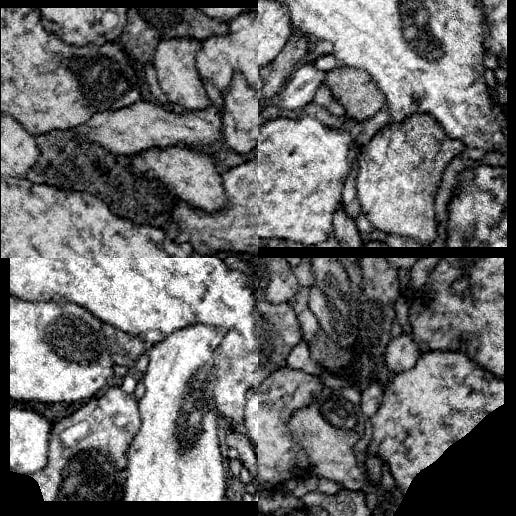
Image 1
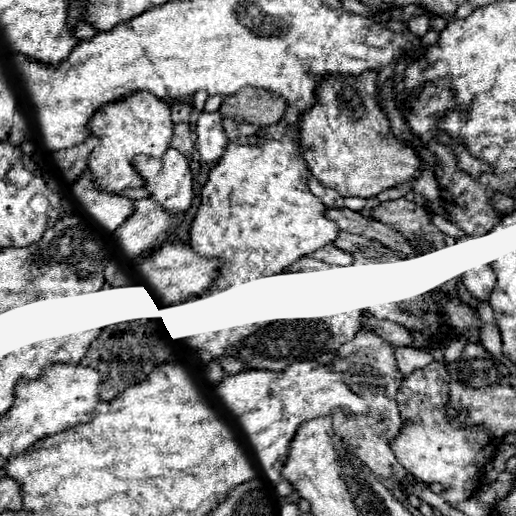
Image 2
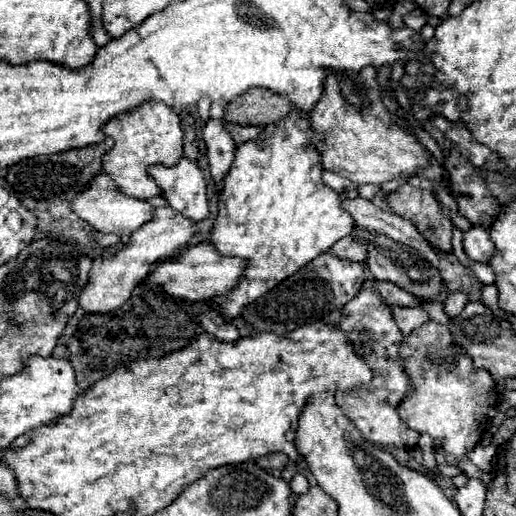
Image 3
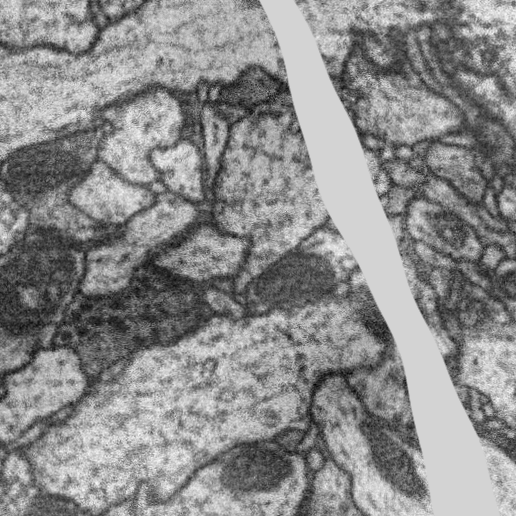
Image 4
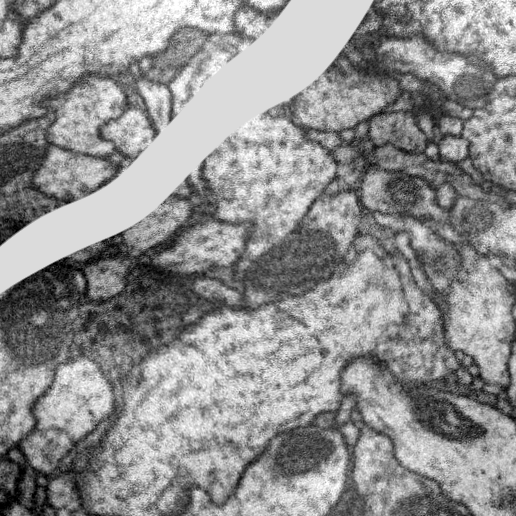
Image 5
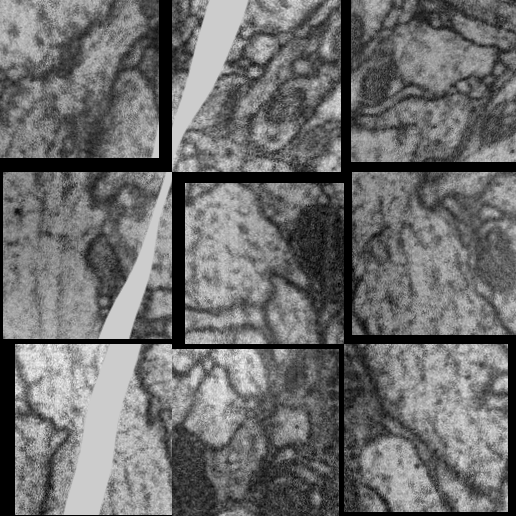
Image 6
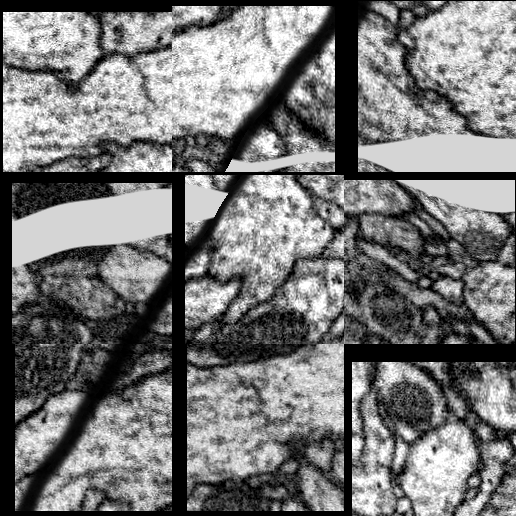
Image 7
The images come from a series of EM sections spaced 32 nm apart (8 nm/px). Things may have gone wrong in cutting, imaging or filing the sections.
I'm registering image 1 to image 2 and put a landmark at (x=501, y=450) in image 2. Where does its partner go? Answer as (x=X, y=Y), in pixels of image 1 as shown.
(x=311, y=481)

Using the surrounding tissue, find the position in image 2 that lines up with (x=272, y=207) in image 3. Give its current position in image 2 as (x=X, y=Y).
(x=256, y=205)

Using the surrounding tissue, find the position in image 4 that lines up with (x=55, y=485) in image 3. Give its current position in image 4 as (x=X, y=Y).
(x=67, y=474)

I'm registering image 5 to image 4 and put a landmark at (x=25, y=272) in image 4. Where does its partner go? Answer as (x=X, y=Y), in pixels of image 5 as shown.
(x=30, y=296)

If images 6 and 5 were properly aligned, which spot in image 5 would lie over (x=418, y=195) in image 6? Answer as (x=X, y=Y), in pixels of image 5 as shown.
(x=354, y=363)

